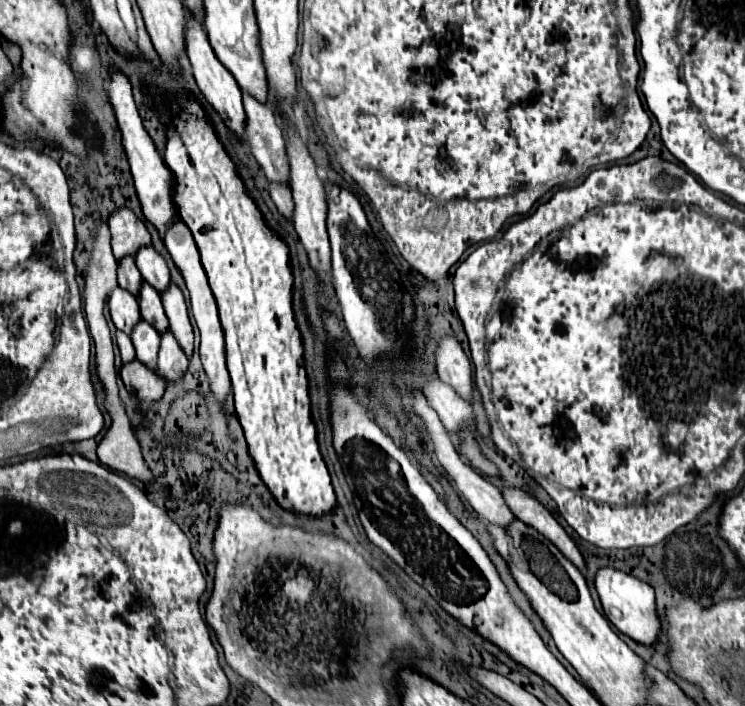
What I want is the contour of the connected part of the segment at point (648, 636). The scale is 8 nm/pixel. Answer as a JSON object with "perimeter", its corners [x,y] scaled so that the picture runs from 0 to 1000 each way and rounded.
{"perimeter":[[[808,803],[800,814],[800,834],[803,834],[803,843],[805,843],[813,874],[838,899],[843,899],[846,905],[851,905],[862,914],[870,914],[870,916],[881,914],[889,885],[886,885],[883,860],[881,860],[881,843],[878,843],[878,834],[870,826],[864,826],[864,823],[848,817],[848,814],[840,814],[830,806]]]}

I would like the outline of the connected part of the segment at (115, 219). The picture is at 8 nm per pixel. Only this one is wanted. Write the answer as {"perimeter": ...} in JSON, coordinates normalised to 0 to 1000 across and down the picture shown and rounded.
{"perimeter":[[[172,293],[153,299],[153,305],[145,313],[145,322],[150,333],[150,356],[158,373],[169,361],[180,364],[185,353],[201,347],[201,330],[196,319]]]}

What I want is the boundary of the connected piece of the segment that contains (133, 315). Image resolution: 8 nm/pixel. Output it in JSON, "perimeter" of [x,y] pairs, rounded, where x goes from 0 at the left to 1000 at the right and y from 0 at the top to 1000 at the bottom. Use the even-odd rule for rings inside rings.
{"perimeter":[[[156,407],[148,415],[145,435],[148,435],[148,446],[150,446],[150,455],[153,455],[156,466],[166,469],[169,475],[174,475],[180,460],[191,452],[185,426],[177,424],[177,418],[172,418],[172,412],[166,412],[161,407]]]}

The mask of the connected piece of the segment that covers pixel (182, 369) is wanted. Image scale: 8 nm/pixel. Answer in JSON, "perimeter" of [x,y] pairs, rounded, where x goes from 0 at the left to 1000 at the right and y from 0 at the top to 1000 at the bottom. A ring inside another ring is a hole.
{"perimeter":[[[228,469],[220,472],[215,486],[215,503],[212,503],[212,531],[223,542],[234,542],[250,531],[250,523],[252,523],[252,508],[247,497],[242,497],[242,489],[236,486]]]}

